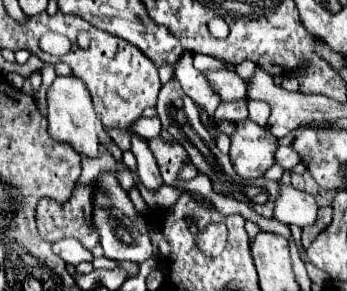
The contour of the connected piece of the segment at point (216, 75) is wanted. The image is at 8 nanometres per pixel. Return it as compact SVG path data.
M205 71L209 85L221 95L223 101L239 101L247 97L247 83L233 71Z

